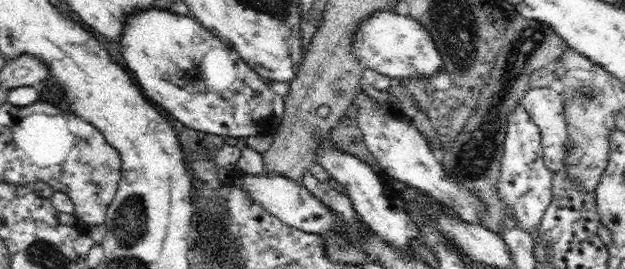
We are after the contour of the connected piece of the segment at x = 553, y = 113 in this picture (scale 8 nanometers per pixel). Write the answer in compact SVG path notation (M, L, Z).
M529 87L519 104L539 127L544 163L552 173L556 173L562 168L568 143L562 125L560 94L550 87Z

